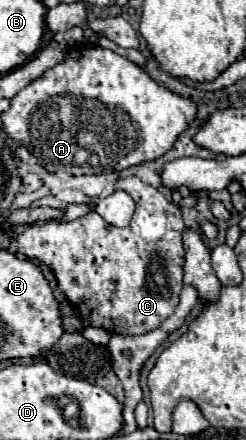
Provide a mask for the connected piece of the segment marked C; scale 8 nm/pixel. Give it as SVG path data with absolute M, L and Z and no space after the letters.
M136 176L118 178L114 182L114 190L124 190L136 200L136 216L126 228L112 228L96 211L88 213L74 222L36 222L26 234L20 234L18 252L30 260L40 260L50 266L58 280L58 288L68 298L68 302L78 310L82 326L104 328L110 334L122 336L140 336L156 330L166 318L170 318L178 306L180 290L182 290L182 230L186 228L182 222L182 214L178 206L174 206L166 196Z

